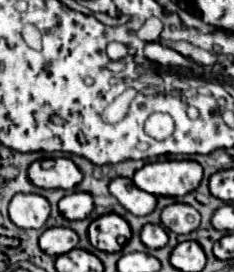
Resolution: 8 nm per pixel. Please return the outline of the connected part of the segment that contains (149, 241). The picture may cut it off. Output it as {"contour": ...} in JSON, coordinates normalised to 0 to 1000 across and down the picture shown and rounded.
{"contour":[[[624,824],[598,875],[632,912],[692,912],[718,897],[718,860],[684,824]]]}

